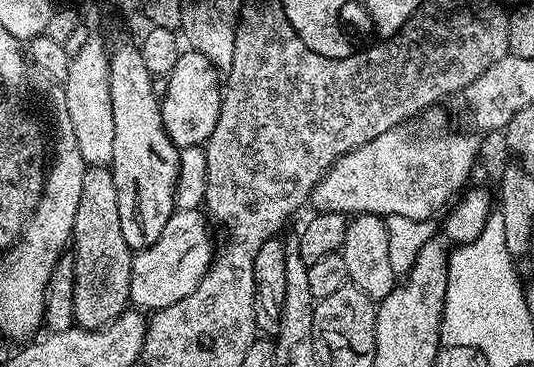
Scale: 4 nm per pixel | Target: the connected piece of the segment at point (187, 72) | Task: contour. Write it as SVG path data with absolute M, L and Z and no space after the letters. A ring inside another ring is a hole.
M194 51L180 52L177 67L166 78L167 90L161 93L163 126L176 147L202 146L213 135L223 103L221 73L205 55Z

